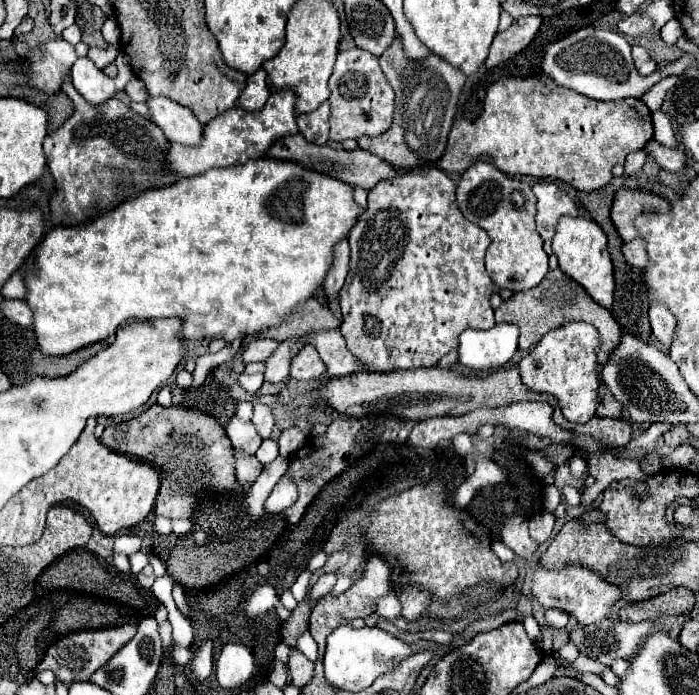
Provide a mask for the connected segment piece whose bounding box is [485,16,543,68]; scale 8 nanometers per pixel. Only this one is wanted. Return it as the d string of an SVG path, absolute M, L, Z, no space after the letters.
M537 16L519 18L505 32L497 32L497 36L491 44L491 50L489 50L489 60L485 62L485 66L489 64L489 68L495 68L495 66L515 58L517 54L521 54L535 40L535 36L541 28L541 22L543 20Z

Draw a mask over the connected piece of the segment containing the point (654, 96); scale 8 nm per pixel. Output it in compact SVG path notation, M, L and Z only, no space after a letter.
M675 75L661 78L661 80L651 88L651 90L645 93L645 96L643 96L641 100L651 112L655 112L661 108L665 95L669 89L674 87L677 80L678 77Z

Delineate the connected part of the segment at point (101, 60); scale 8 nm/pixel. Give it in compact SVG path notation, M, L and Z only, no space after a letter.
M107 44L105 48L89 48L89 58L95 62L95 66L97 68L105 68L105 66L109 66L111 62L115 62L115 58L119 56L119 44Z

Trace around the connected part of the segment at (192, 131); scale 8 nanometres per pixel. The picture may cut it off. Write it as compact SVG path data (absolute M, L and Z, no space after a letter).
M149 96L147 98L149 108L149 122L159 126L165 132L165 138L169 142L177 144L199 144L201 142L201 122L189 112L189 108L183 108L181 104L165 98L165 96Z

